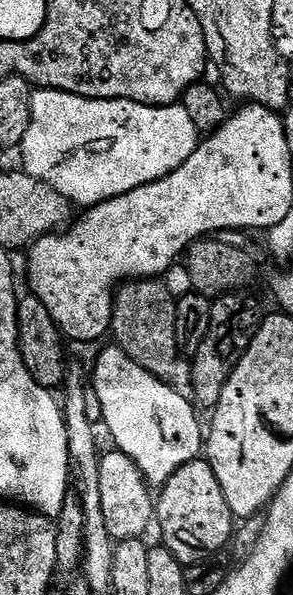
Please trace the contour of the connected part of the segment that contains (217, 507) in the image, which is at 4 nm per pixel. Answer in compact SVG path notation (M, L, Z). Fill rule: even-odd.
M202 457L195 458L189 464L177 468L173 476L162 486L157 494L157 530L162 545L167 547L177 560L184 564L200 562L210 558L224 549L223 545L231 538L231 509L225 504L225 492L221 492L221 484L217 484L217 476L213 476L213 468Z

